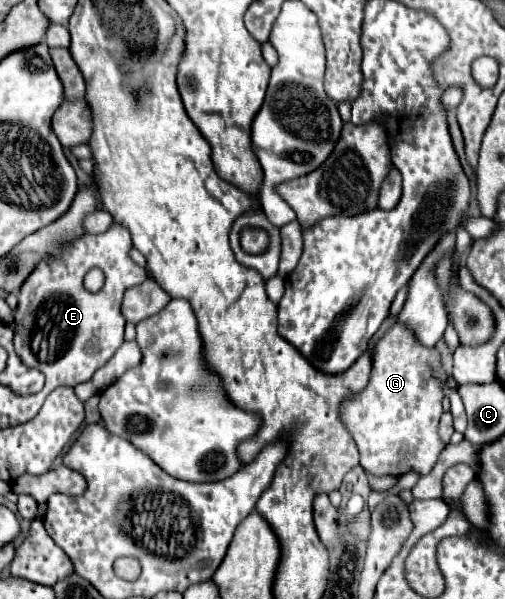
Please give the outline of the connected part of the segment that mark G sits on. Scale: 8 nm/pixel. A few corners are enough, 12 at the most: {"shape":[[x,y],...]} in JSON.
{"shape":[[396,323],[338,409],[376,477],[426,475],[446,379]]}

